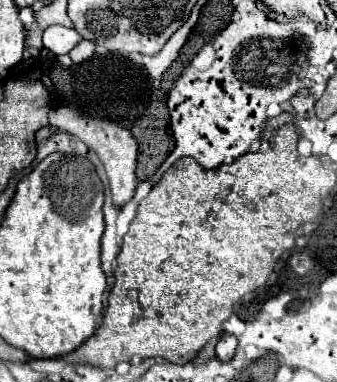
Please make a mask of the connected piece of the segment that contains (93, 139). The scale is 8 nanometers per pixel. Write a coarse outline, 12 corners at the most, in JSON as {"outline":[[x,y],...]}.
{"outline":[[76,106],[50,112],[102,160],[116,206],[132,198],[138,144],[132,132]]}

